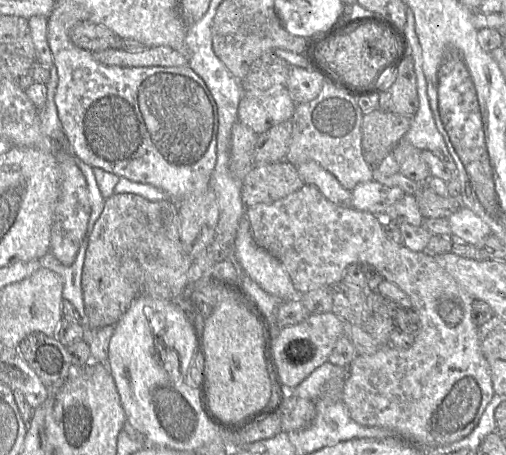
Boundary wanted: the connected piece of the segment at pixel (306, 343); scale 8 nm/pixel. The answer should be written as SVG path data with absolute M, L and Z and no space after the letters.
M333 312L311 314L305 321L274 333L273 357L278 376L287 389L292 389L314 369L328 361L337 339L346 334L346 323Z

